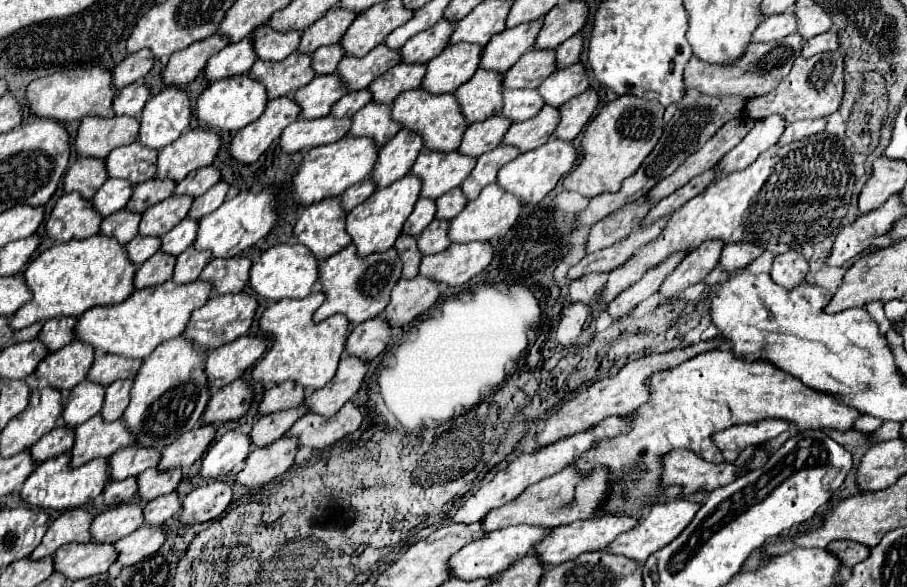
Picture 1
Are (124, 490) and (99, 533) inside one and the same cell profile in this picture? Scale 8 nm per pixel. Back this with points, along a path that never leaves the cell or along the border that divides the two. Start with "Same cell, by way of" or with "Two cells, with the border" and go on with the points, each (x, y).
Two cells, with the border (106, 508), (116, 507), (120, 504), (132, 503)

